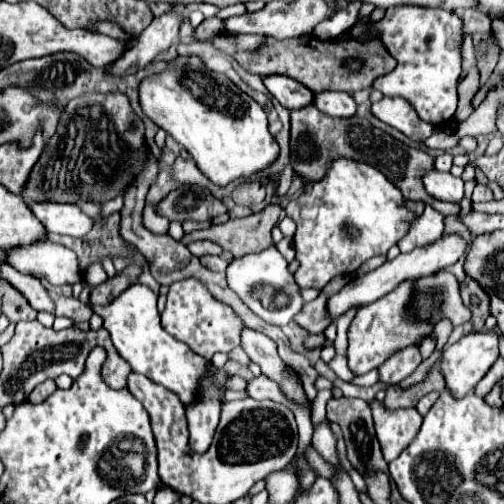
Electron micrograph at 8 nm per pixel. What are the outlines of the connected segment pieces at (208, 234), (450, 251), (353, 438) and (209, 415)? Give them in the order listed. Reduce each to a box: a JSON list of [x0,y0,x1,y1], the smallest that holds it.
[[183,204,281,256],[327,234,465,320],[327,398,387,472],[187,396,221,454]]

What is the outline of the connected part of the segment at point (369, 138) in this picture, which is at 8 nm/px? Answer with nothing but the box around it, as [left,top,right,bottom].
[291,106,459,214]

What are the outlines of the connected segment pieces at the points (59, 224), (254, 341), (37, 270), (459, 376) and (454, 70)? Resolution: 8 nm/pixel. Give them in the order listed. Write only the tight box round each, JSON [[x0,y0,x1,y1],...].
[[29,202,95,238],[241,326,309,404],[7,240,85,286],[441,330,499,396],[357,6,463,130]]

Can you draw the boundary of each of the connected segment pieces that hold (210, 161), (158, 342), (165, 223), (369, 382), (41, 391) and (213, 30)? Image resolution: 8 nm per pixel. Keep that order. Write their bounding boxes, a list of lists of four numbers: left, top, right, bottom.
[[139,58,279,186],[91,284,231,406],[143,204,169,234],[350,369,379,386],[29,380,57,404],[199,18,223,40]]

